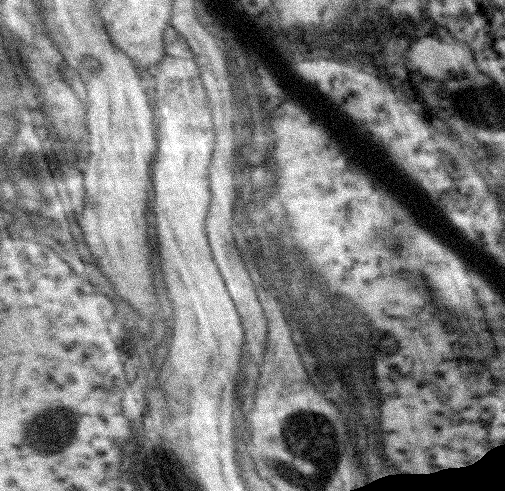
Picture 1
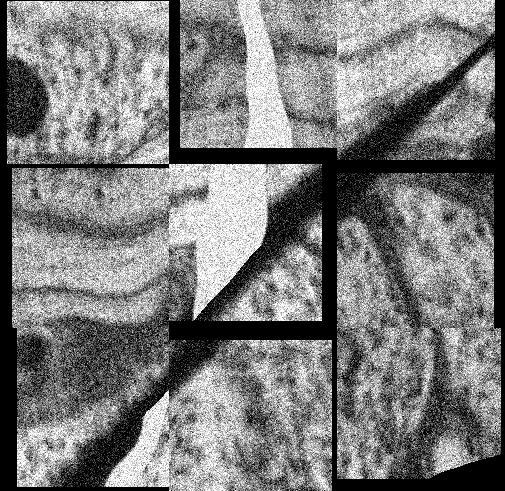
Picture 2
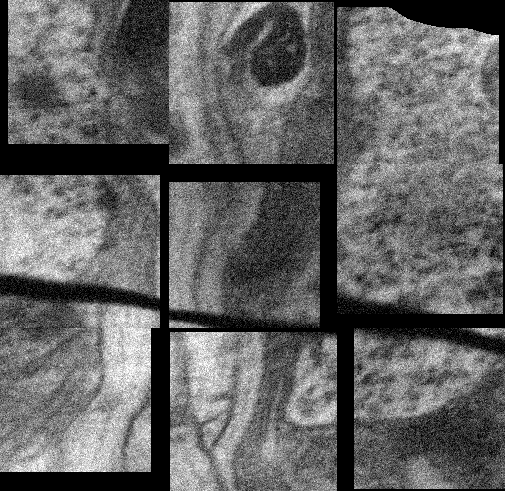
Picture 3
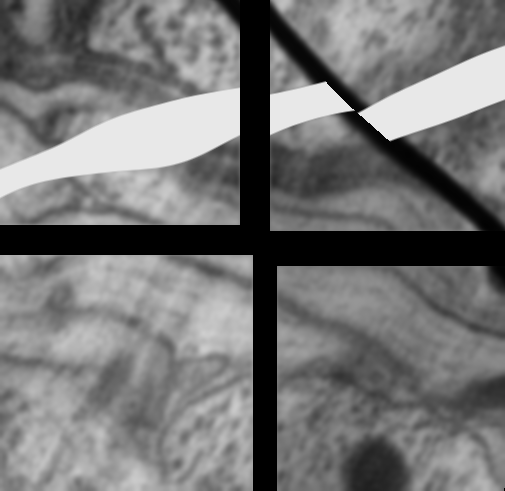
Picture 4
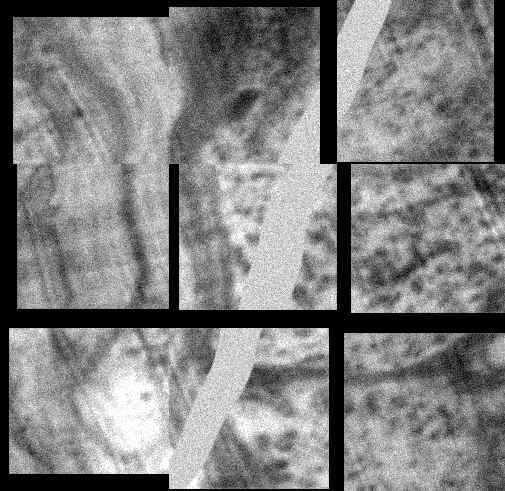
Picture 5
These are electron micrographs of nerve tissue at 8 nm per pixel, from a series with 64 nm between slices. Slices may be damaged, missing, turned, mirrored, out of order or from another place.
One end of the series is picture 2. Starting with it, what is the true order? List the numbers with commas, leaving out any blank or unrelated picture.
2, 5, 4, 1, 3

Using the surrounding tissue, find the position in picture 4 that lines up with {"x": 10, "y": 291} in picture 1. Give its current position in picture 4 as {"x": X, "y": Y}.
{"x": 206, "y": 462}

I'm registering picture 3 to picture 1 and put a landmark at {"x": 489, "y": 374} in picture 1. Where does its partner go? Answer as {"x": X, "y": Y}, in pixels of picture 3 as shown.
{"x": 449, "y": 80}

